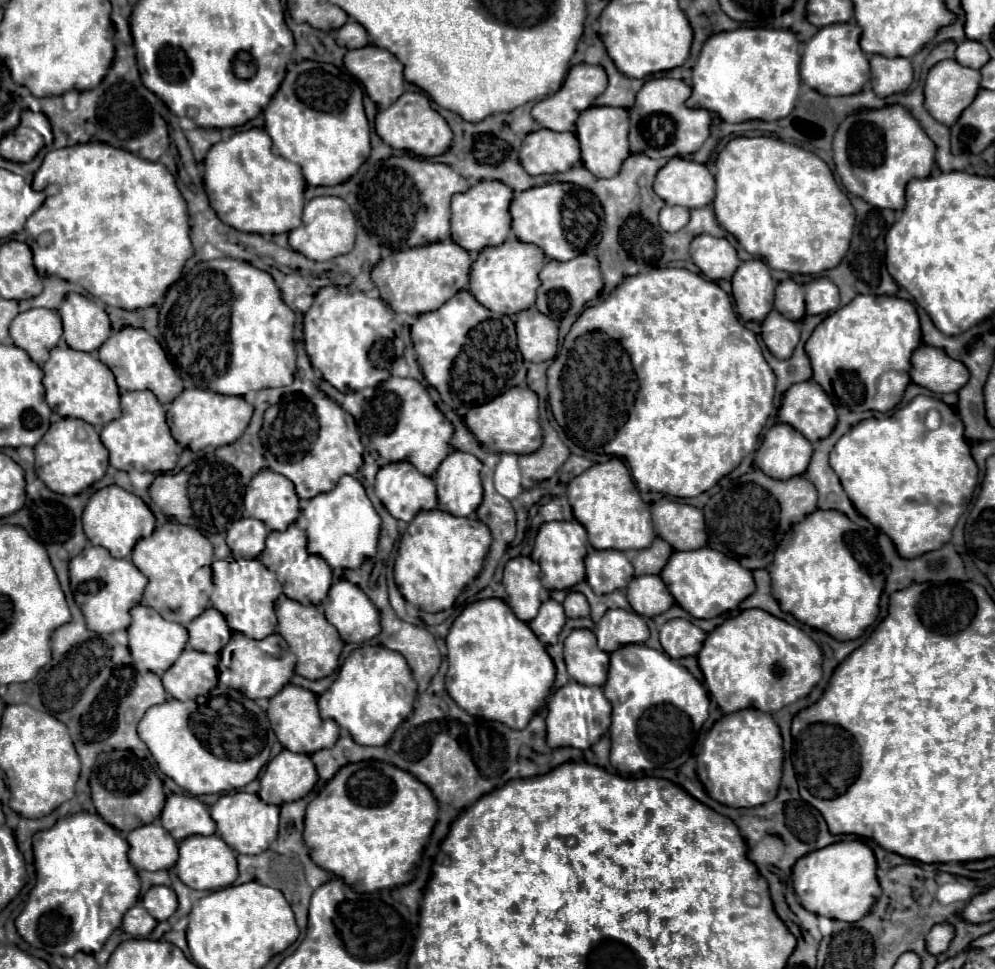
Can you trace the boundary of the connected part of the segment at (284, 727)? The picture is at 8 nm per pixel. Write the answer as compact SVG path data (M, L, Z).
M286 684L280 694L270 698L268 718L270 718L270 724L274 726L278 742L290 752L314 754L314 752L318 752L322 748L334 746L338 736L340 736L340 728L338 728L338 724L334 720L322 720L320 718L316 694L306 690L306 688L294 686L294 684Z

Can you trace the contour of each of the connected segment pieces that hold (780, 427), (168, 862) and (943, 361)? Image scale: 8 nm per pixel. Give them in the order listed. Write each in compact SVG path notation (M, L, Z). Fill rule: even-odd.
M774 424L764 436L754 464L770 478L786 480L804 474L810 458L812 444L798 430L786 424Z
M160 824L140 826L140 828L132 830L126 836L126 840L130 844L128 858L136 870L168 870L178 860L178 844L174 838L170 838L170 834L166 834L166 830L162 830Z
M920 344L912 354L910 378L914 384L920 384L936 394L958 392L970 378L968 368L950 358L942 348Z

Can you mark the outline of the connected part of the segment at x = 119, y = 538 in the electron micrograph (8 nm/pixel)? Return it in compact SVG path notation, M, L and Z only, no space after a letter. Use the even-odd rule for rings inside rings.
M106 486L96 494L92 494L82 516L82 524L88 540L94 546L104 546L114 558L126 558L140 538L152 534L154 522L156 518L152 510L144 504L144 500L132 492L126 492L120 486Z

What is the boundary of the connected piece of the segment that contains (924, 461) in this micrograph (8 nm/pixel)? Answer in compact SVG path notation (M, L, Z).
M916 396L908 406L898 410L898 416L868 418L852 426L852 430L844 434L830 452L830 466L840 478L842 488L852 500L854 508L880 532L888 534L898 556L906 560L938 550L950 540L952 528L962 516L966 500L972 496L974 486L978 484L978 466L970 454L970 444L964 438L962 420L952 406L932 396Z

